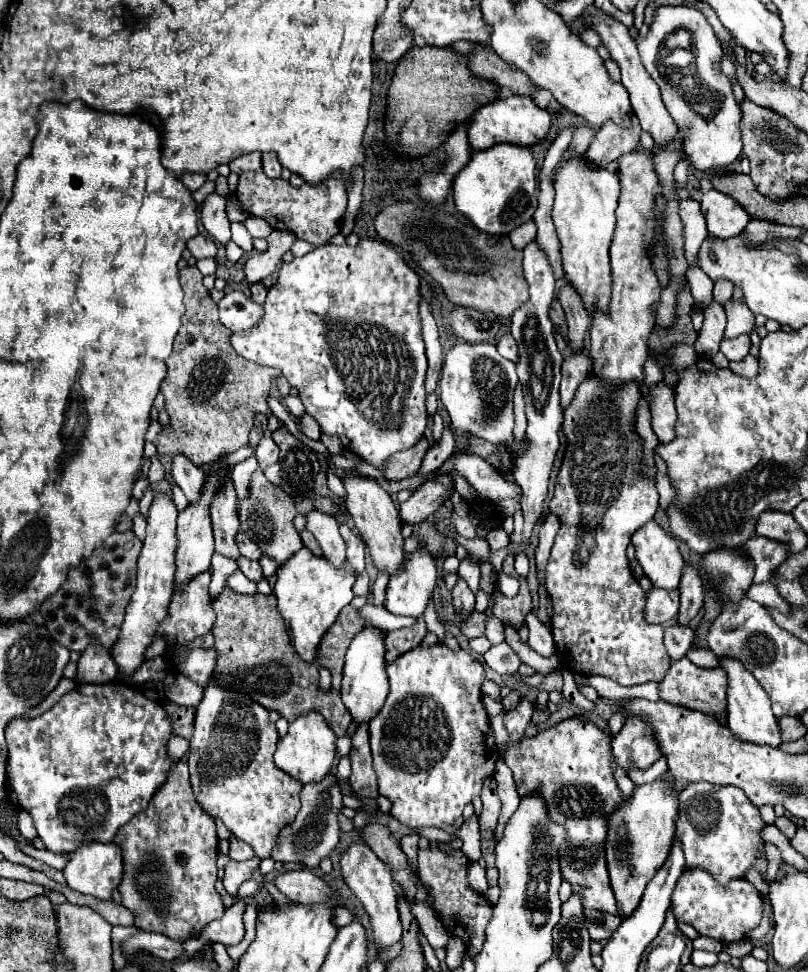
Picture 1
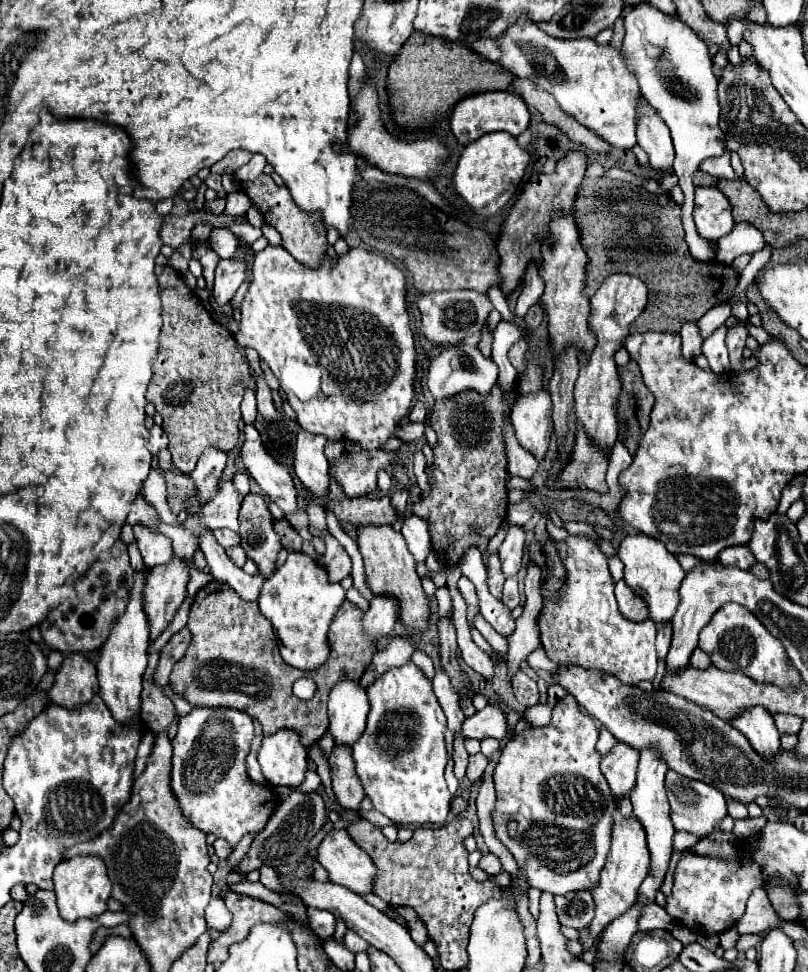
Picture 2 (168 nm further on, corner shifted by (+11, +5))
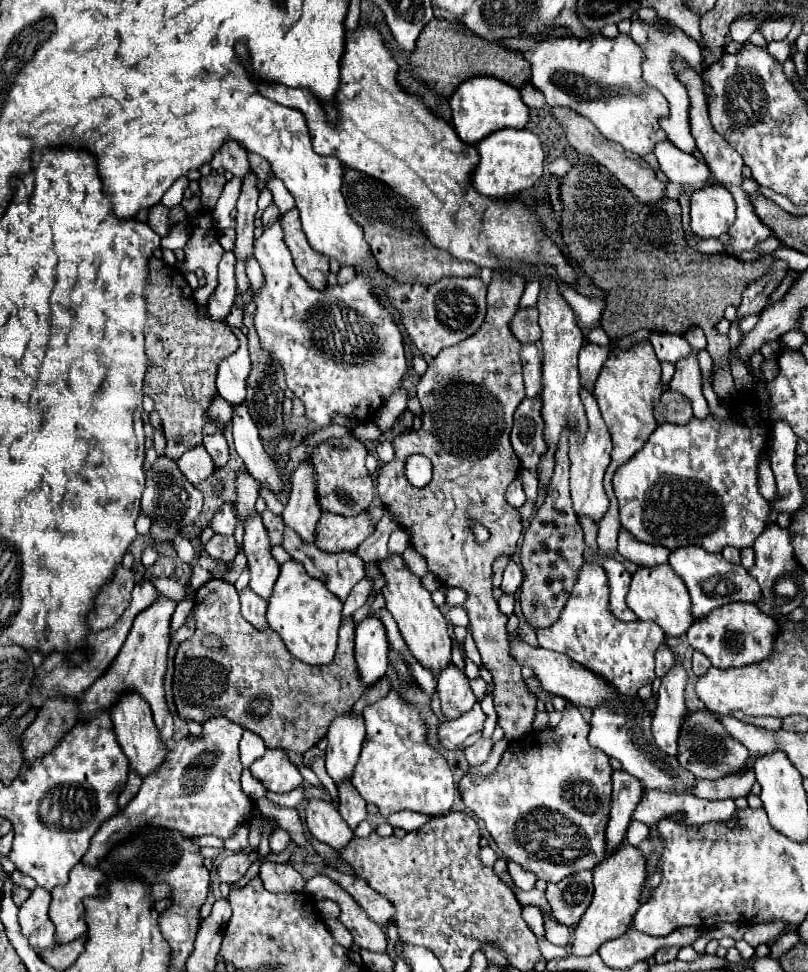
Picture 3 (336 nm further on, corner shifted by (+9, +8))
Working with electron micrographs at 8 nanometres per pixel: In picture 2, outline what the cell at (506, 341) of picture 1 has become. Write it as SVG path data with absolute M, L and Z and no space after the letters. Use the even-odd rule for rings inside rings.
M520 339L520 341L514 343L514 345L510 347L510 351L508 351L508 359L510 359L510 363L512 363L518 371L522 371L522 355L526 353L526 347L528 347L526 339Z

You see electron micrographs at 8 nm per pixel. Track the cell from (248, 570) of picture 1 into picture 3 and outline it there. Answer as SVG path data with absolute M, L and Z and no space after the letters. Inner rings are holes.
M214 534L214 536L206 542L204 550L210 554L210 558L230 562L230 560L234 560L234 556L236 556L236 542L234 542L234 536L220 536L220 534Z

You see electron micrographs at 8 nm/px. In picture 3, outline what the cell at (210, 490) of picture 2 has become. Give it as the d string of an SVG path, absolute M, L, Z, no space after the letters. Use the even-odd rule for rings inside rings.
M206 424L202 432L202 444L218 468L228 462L228 444L222 434L222 428L218 428L216 424Z

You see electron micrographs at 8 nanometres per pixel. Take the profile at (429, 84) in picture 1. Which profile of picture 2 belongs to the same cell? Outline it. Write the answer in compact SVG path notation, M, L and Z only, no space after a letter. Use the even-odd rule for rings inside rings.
M414 33L388 67L386 93L396 125L404 129L424 129L438 115L450 115L460 99L484 91L508 89L510 83L510 71L500 63L478 57L478 53L468 49L464 41L448 41Z

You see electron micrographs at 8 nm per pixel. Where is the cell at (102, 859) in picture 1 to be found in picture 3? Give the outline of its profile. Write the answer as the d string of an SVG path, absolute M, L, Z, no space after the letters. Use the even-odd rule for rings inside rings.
M76 864L76 868L72 868L72 872L70 872L70 882L66 886L60 886L60 888L52 890L52 902L50 902L48 916L50 916L52 924L56 926L58 944L68 944L68 942L80 938L82 934L86 934L82 900L86 896L102 896L102 894L106 894L106 888L108 888L108 878L102 870L88 868L84 864Z

